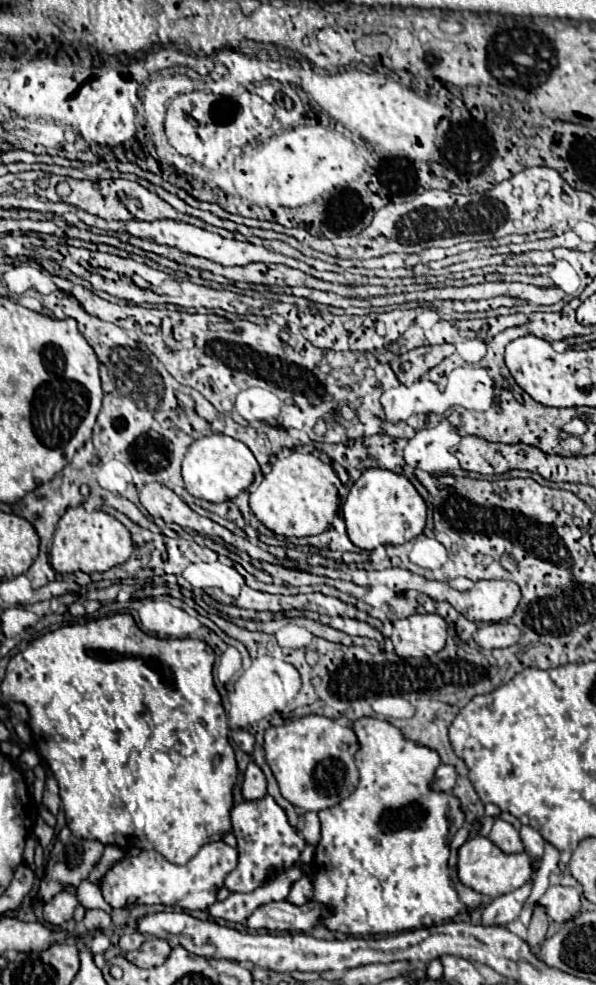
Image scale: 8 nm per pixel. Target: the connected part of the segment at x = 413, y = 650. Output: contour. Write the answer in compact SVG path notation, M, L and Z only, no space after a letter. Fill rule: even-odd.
M413 614L393 624L391 642L401 658L429 658L447 640L447 624L439 614Z

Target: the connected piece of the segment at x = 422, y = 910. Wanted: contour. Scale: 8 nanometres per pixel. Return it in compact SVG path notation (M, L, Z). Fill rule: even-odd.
M363 716L353 722L353 730L359 740L355 752L359 782L349 798L319 812L321 842L315 848L311 866L313 902L321 904L325 912L321 924L331 932L339 930L347 936L397 934L421 926L435 926L467 910L477 910L483 904L483 896L469 890L457 878L457 870L449 866L449 834L453 828L449 802L459 802L459 798L453 792L447 794L431 788L435 770L441 764L437 750L407 740L391 722L377 718Z

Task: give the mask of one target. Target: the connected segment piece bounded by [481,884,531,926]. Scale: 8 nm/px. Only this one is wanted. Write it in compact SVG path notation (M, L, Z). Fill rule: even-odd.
M525 884L509 894L501 894L493 898L493 902L483 910L481 922L485 922L485 926L505 926L517 920L529 894L531 894L531 884Z

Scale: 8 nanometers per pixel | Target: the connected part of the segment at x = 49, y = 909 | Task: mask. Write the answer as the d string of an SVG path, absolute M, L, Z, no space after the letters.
M63 890L63 892L59 892L51 902L45 904L45 908L43 908L43 918L45 918L49 924L59 926L59 924L63 924L63 922L67 922L67 920L73 918L73 912L75 912L77 906L79 906L77 896Z

